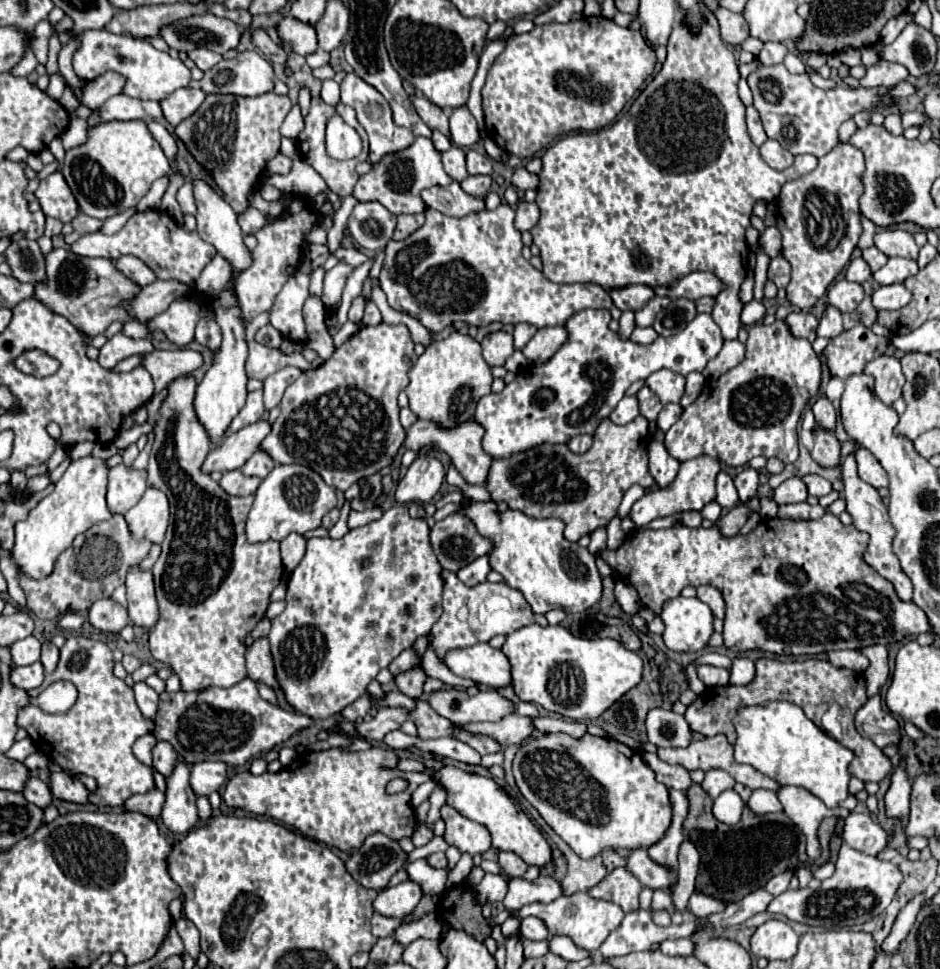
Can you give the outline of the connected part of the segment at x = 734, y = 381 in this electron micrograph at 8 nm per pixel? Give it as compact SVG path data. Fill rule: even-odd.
M782 320L770 326L758 322L750 328L750 336L746 340L746 358L738 366L734 366L734 370L728 370L716 380L710 380L708 390L700 392L696 402L692 402L682 412L680 420L666 432L664 440L666 450L678 462L686 462L706 454L734 468L748 464L754 456L764 456L764 458L776 456L784 464L792 464L798 458L796 426L808 400L818 394L820 380L822 380L822 364L808 340L794 338Z

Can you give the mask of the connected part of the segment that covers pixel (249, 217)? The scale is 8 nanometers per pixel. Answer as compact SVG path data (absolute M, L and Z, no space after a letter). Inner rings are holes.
M248 208L244 214L240 214L238 222L240 222L240 228L244 234L252 234L254 230L260 230L262 226L270 224L270 220L266 220L256 208Z

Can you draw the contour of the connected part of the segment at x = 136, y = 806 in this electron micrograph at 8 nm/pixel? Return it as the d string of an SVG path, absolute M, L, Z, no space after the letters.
M154 788L146 794L134 794L130 796L122 806L126 812L140 812L140 814L146 814L148 818L152 820L160 820L160 812L162 812L162 806L164 806L164 794Z

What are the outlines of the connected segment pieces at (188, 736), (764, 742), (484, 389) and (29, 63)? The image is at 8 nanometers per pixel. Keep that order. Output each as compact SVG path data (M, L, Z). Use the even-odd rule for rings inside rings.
M244 678L232 688L208 686L198 692L162 692L156 714L156 740L166 740L192 766L196 762L220 760L230 766L246 766L258 754L284 744L290 736L312 724L312 718L294 710L282 710L260 698L256 682Z
M762 702L762 706L742 708L734 718L734 726L738 732L734 758L738 762L754 766L780 784L806 788L828 808L836 808L838 802L848 798L848 766L854 754L806 718L800 706L792 702Z
M454 332L446 340L428 346L426 352L418 358L410 370L410 384L406 386L406 394L410 400L410 410L420 420L432 420L442 428L454 428L474 416L476 402L490 394L490 386L492 372L482 358L480 344L470 336Z
M26 44L26 54L24 54L22 60L10 70L10 74L14 74L14 76L28 76L30 72L34 72L36 66L38 66L38 60L36 60L36 56L34 56L34 52L32 52L32 46Z

